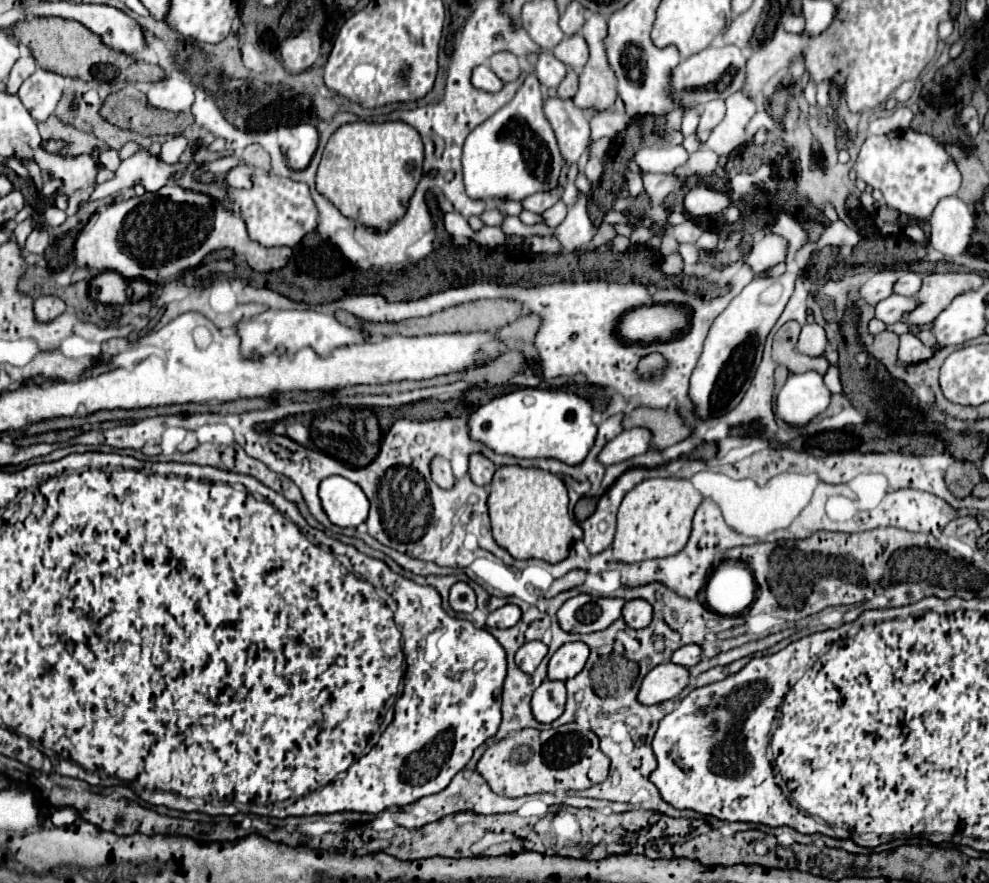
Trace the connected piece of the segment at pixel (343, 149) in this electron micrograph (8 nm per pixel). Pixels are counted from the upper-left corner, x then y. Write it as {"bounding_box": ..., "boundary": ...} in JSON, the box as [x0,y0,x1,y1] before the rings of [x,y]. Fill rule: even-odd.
{"bounding_box":[316,120,422,232],"boundary":[[[402,120],[382,124],[350,122],[330,136],[318,166],[316,188],[344,216],[382,232],[386,224],[392,224],[406,212],[410,192],[414,192],[422,176],[422,162],[422,138],[410,124]]]}

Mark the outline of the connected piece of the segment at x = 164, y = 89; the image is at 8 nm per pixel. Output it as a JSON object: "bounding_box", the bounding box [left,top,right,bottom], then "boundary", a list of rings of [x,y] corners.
{"bounding_box":[148,74,194,112],"boundary":[[[170,74],[168,78],[152,84],[148,88],[148,100],[156,108],[170,112],[190,112],[194,104],[194,86],[180,74]]]}

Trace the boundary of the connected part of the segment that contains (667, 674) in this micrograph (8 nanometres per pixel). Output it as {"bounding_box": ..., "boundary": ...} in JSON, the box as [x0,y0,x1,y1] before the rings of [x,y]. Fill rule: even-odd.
{"bounding_box":[638,662,688,704],"boundary":[[[666,662],[656,668],[652,668],[646,678],[640,684],[638,702],[640,704],[660,704],[666,702],[682,692],[682,688],[688,684],[688,670]]]}

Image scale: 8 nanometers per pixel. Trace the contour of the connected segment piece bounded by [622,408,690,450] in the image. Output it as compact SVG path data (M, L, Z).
M634 408L622 420L622 428L646 428L652 432L652 448L664 450L684 438L690 436L690 428L684 426L682 418L668 410L652 410L652 408Z

